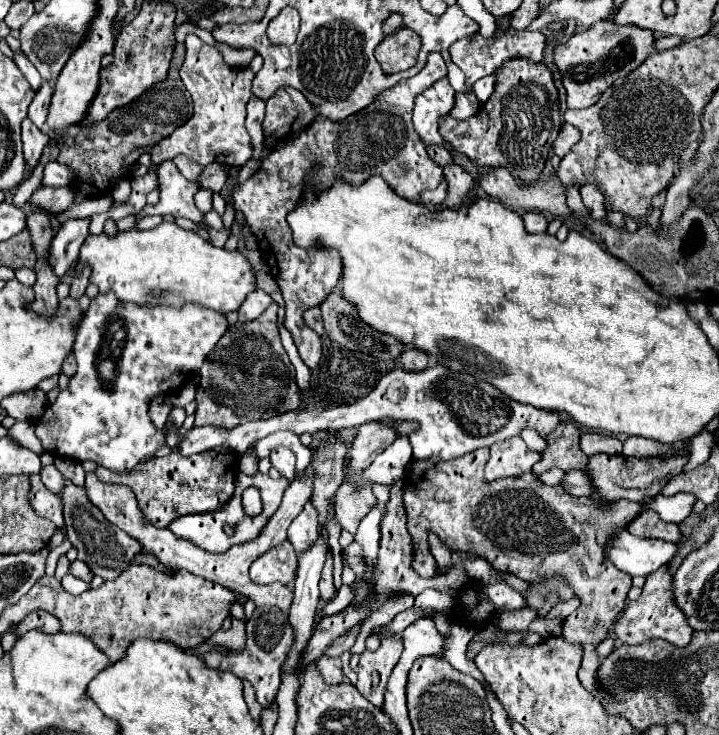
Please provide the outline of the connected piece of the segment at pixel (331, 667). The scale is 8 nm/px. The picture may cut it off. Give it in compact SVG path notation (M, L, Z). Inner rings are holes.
M319 659L317 667L319 667L325 683L329 683L329 685L343 683L343 671L341 671L341 663L337 659Z

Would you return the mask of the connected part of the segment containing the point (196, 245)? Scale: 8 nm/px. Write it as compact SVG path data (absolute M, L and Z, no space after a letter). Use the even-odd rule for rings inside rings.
M167 221L147 231L117 231L113 237L107 233L87 235L75 263L75 273L85 267L91 267L89 283L97 285L99 293L113 291L119 301L127 303L165 303L169 307L197 303L229 313L237 311L245 297L255 291L253 269L239 251L213 247L195 231Z

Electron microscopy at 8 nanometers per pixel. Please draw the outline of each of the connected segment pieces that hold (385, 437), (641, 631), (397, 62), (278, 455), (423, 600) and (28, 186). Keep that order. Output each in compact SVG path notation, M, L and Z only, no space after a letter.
M375 421L375 423L365 423L357 429L357 437L351 449L351 475L361 473L367 469L373 459L389 447L391 441L397 439L397 429L393 425Z
M663 565L655 573L647 575L641 597L637 601L627 603L627 607L623 609L621 617L615 623L613 631L623 643L639 645L639 643L645 643L649 639L665 639L673 645L683 647L691 641L693 629L689 627L687 617L683 617L683 611L679 611L679 605L675 603L675 595L671 595L671 583L673 583L673 575L671 575L669 565Z
M401 27L399 31L387 35L375 49L375 57L385 73L397 73L409 69L417 63L417 53L421 49L421 37L415 31Z
M277 447L271 451L271 465L289 481L295 477L295 453L286 447Z
M425 589L423 593L419 593L415 597L415 607L419 609L435 609L435 611L449 611L453 607L455 599L453 595L447 595L447 593L441 593L441 591L435 591L435 589Z
M39 162L31 176L18 186L13 196L13 203L15 205L25 204L35 189L41 185L44 167L45 165Z

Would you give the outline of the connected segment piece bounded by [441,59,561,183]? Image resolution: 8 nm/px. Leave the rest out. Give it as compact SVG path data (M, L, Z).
M513 59L497 69L497 83L495 91L489 101L481 107L477 115L467 121L457 121L447 117L441 121L441 131L445 129L445 141L451 143L453 149L465 153L473 163L479 167L505 167L519 183L535 183L547 163L549 151L553 141L561 131L561 117L559 117L559 99L557 89L553 85L551 71L543 63L533 63L529 59Z

